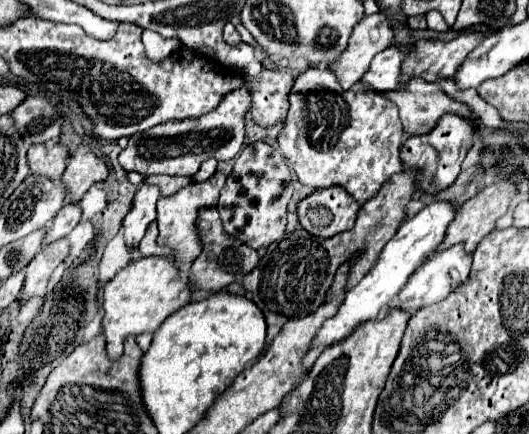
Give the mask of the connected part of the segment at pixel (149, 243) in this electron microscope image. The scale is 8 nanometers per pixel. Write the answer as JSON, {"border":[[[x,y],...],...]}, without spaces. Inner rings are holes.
{"border":[[[152,222],[146,230],[146,236],[142,238],[142,242],[138,246],[140,254],[142,256],[172,256],[172,250],[166,246],[158,246],[156,238],[158,238],[158,226],[156,226],[156,222]]]}

